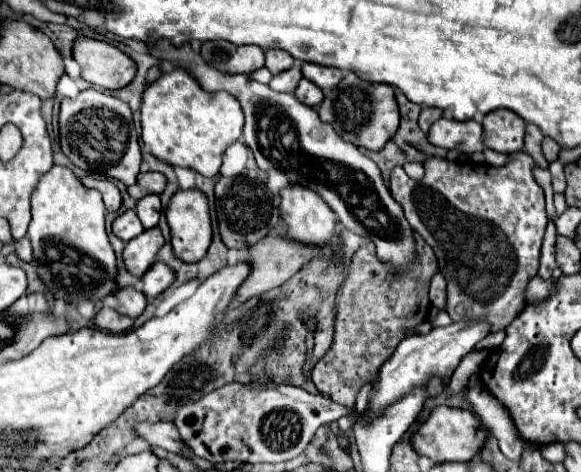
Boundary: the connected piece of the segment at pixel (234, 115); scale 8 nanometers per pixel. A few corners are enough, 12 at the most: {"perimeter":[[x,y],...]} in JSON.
{"perimeter":[[175,67],[145,85],[141,139],[215,177],[241,137],[233,95]]}

